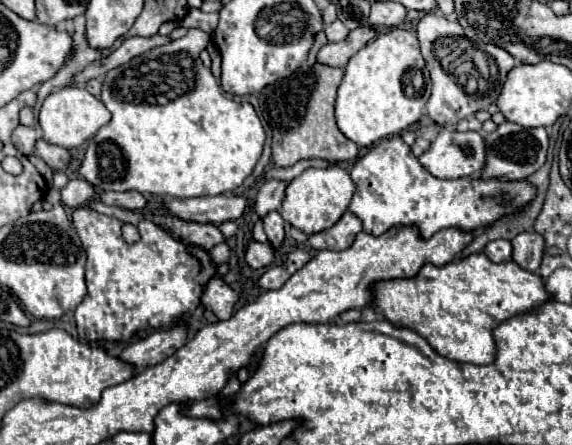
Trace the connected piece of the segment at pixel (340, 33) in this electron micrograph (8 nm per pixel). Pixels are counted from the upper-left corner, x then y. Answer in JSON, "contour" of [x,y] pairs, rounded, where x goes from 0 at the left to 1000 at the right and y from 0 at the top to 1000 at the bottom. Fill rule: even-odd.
{"contour":[[[589,43],[589,47],[582,47],[579,56],[572,56],[568,61],[568,79],[572,79],[572,92],[600,92],[603,83],[607,83],[607,74],[610,74],[610,65]]]}

